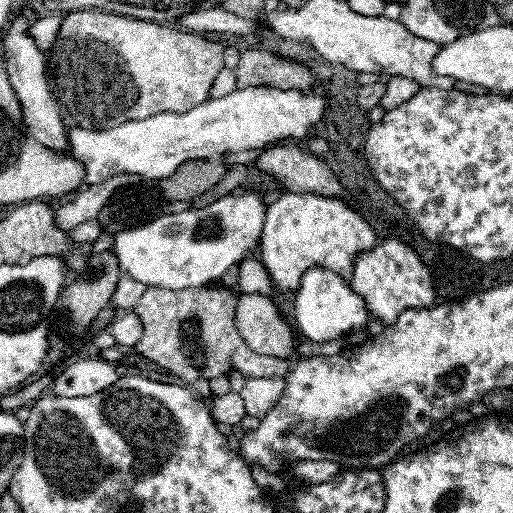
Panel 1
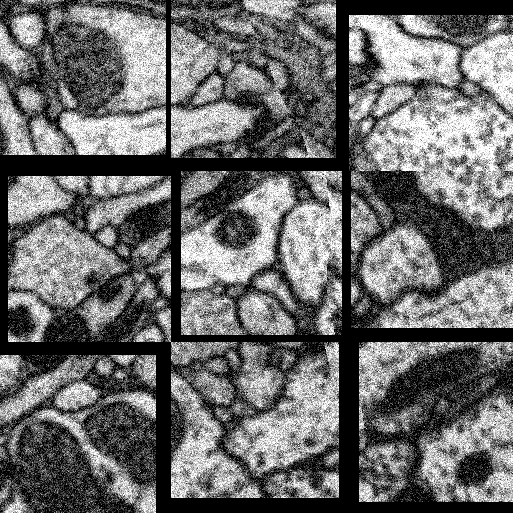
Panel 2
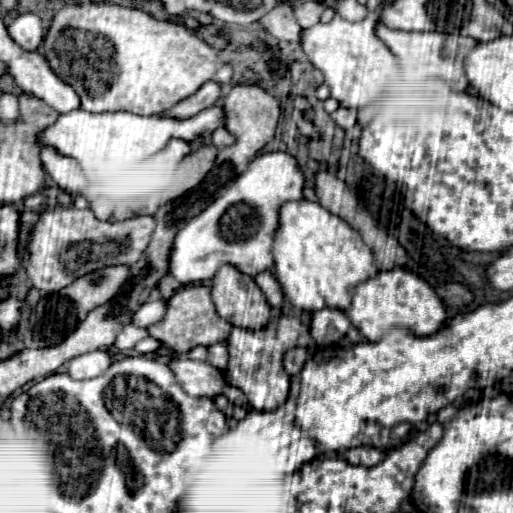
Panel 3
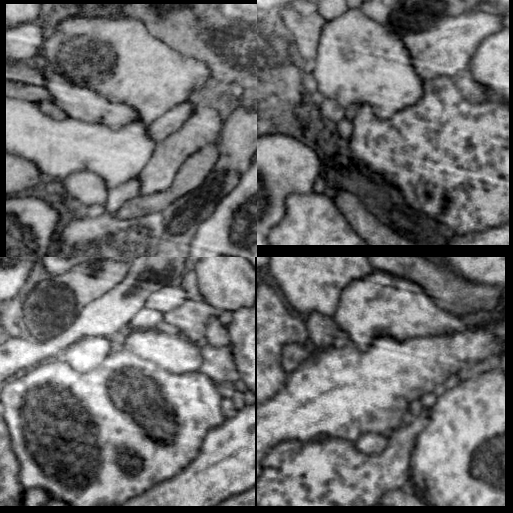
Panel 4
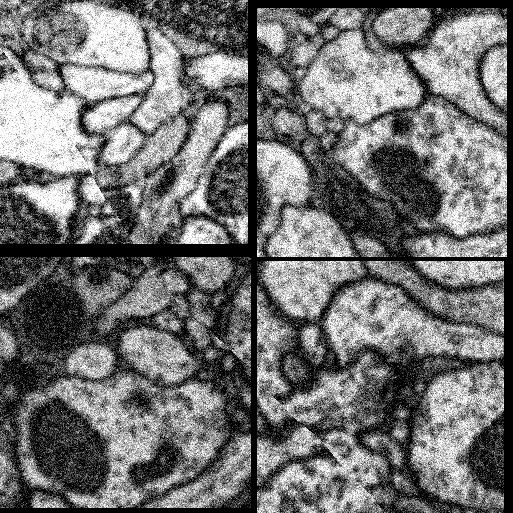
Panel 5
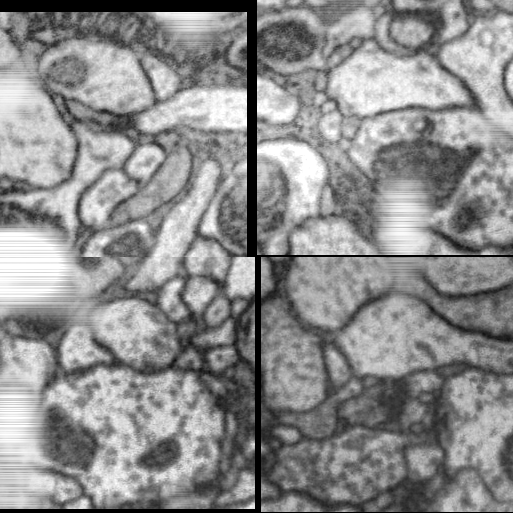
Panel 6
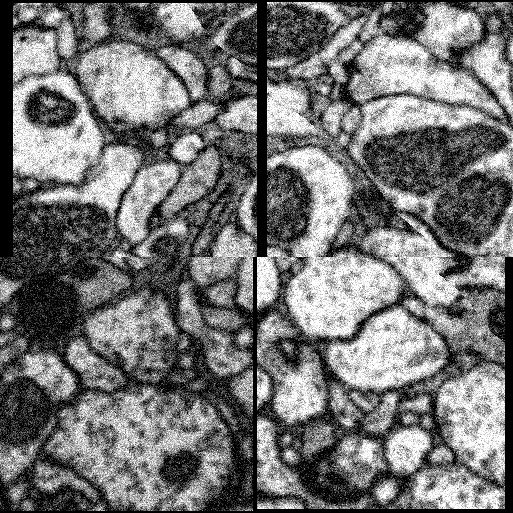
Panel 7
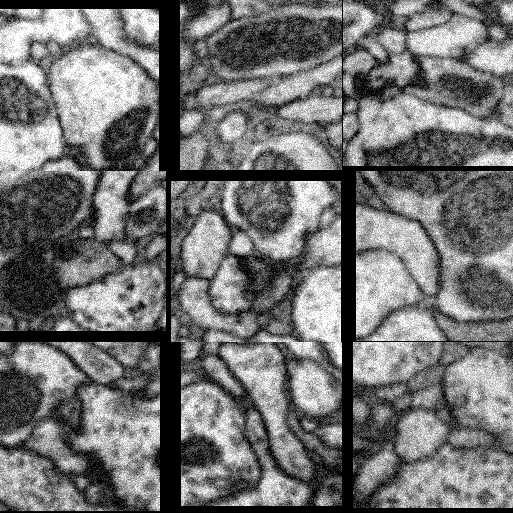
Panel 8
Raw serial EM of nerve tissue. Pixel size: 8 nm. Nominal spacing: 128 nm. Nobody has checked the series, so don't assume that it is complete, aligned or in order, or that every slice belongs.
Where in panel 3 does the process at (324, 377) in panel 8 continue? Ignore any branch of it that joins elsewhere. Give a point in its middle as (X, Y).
(256, 366)

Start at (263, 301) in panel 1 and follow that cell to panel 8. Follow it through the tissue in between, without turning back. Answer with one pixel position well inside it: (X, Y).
(206, 245)

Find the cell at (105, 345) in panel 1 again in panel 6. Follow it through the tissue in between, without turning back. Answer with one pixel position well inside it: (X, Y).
(170, 298)

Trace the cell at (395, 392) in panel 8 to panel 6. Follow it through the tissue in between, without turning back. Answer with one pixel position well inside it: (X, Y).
(318, 425)

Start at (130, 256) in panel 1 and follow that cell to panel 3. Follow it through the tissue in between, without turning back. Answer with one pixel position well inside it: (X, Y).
(239, 228)

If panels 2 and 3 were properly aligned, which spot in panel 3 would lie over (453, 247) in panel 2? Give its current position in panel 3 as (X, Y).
(447, 273)

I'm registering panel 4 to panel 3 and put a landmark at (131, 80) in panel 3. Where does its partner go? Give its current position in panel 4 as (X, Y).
(136, 83)

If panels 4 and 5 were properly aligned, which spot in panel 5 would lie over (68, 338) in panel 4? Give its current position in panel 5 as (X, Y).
(74, 350)

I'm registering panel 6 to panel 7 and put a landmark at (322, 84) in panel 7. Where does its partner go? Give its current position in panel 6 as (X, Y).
(321, 91)

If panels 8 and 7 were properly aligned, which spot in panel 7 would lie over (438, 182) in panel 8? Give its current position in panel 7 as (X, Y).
(426, 175)

